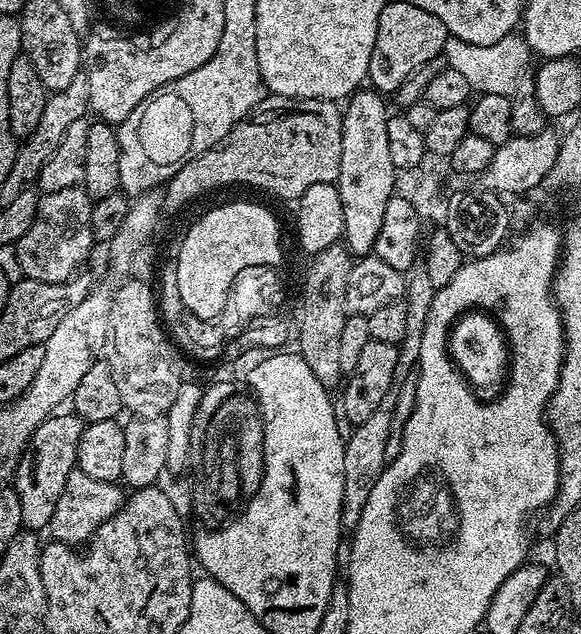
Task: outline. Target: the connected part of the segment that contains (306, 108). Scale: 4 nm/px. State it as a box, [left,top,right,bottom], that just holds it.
[162,94,344,211]

